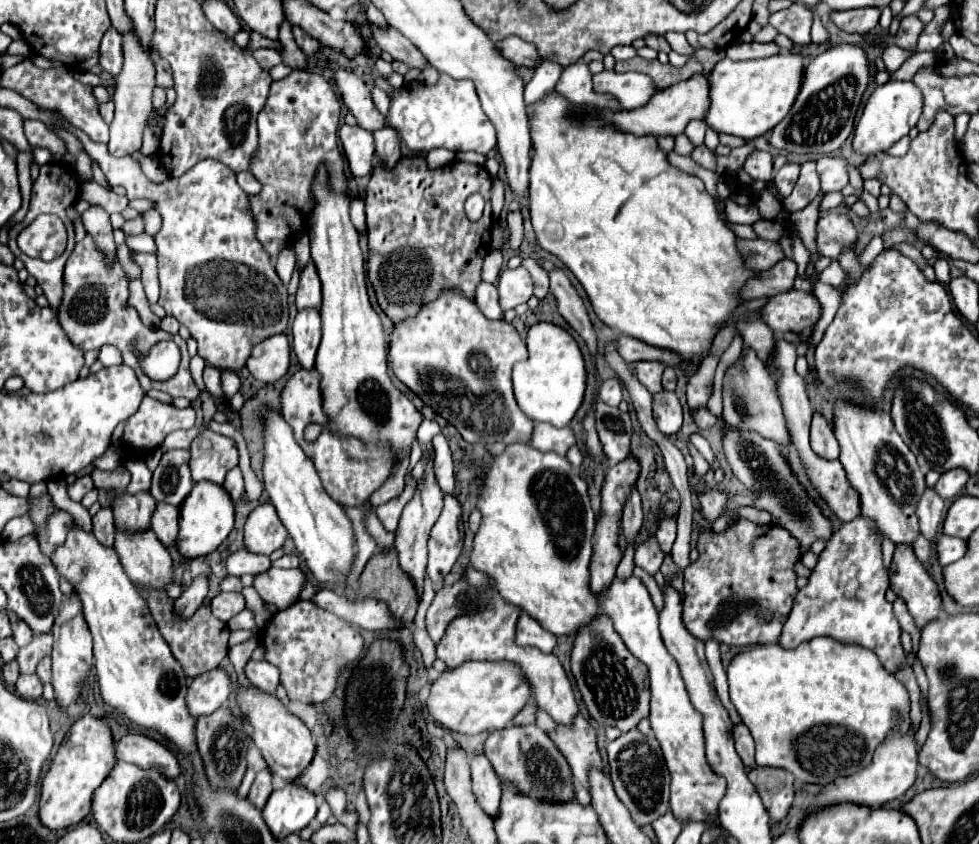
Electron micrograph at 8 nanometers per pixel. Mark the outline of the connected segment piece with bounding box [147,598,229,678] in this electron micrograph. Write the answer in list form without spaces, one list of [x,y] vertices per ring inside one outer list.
[[[151,598],[149,610],[153,620],[157,622],[157,628],[161,636],[167,640],[175,660],[183,666],[183,672],[187,678],[197,678],[221,664],[221,660],[227,656],[227,638],[229,638],[229,628],[227,624],[219,622],[207,606],[201,606],[189,620],[179,620],[173,616],[173,598]]]

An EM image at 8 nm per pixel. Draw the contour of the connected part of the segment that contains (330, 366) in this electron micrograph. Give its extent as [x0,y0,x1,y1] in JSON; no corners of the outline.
[307,166,423,466]

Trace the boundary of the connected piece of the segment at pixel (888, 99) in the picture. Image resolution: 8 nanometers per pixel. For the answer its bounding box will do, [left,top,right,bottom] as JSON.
[853,80,923,156]

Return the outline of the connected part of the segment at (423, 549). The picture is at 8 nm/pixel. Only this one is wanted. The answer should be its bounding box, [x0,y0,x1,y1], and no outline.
[395,464,443,598]

